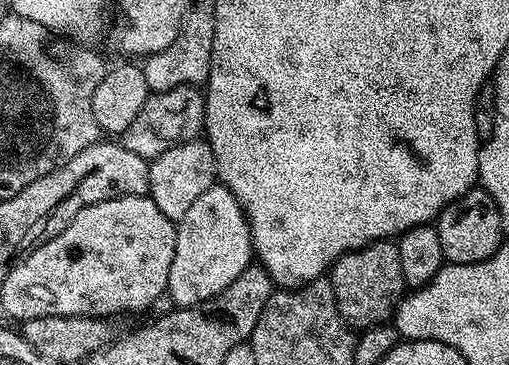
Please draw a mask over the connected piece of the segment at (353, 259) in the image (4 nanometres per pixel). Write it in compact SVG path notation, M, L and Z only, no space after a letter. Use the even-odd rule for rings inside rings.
M393 239L373 240L355 252L344 253L329 269L328 279L336 294L342 321L354 330L387 323L408 288L404 270L400 267L400 250Z

